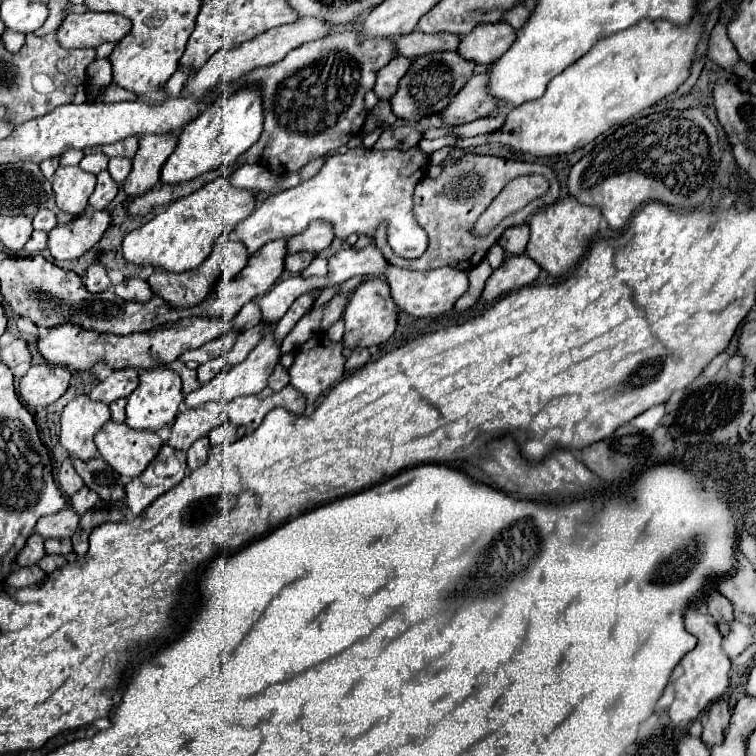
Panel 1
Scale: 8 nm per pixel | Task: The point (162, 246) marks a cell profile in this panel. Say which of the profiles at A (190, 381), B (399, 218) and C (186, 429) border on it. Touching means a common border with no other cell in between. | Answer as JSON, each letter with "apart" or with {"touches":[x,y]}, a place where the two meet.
{"A":"apart","B":{"touches":[246,217]},"C":"apart"}

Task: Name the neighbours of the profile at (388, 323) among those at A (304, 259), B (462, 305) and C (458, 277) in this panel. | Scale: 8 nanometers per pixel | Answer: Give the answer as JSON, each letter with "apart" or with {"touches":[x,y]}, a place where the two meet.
{"A":"apart","B":"apart","C":{"touches":[390,293]}}

